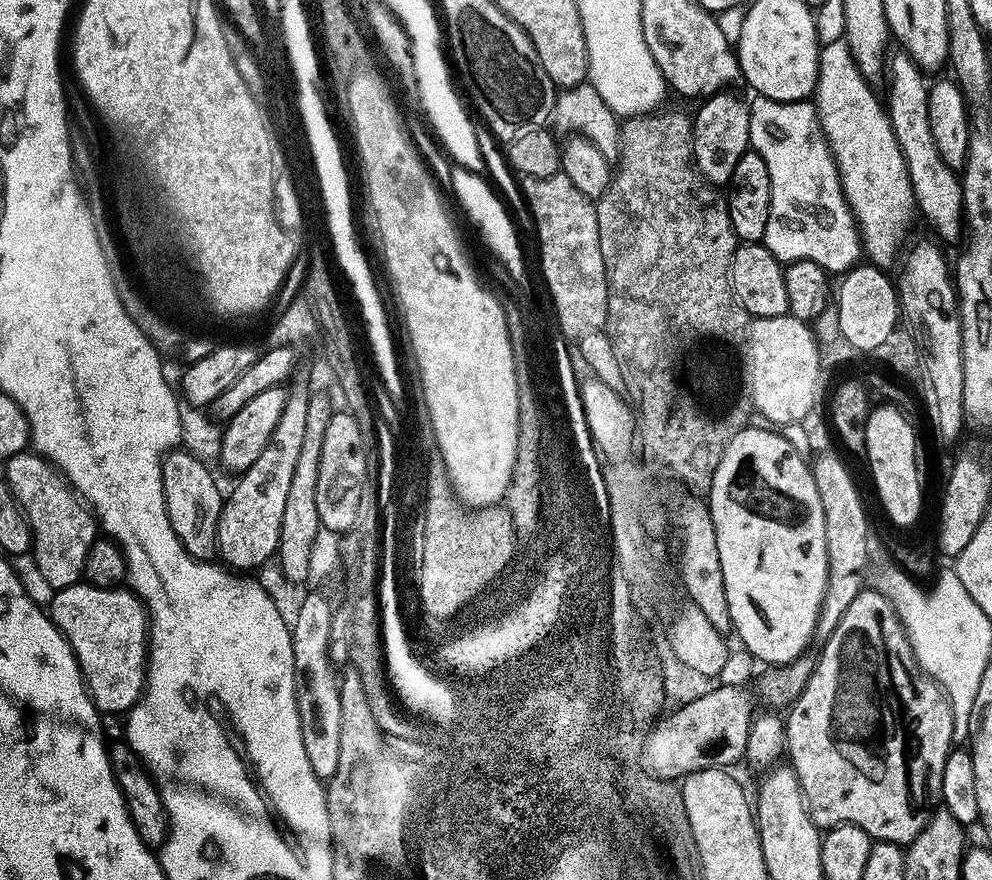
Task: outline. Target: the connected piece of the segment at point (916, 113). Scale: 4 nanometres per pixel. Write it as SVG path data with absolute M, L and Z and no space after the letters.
M905 52L889 57L886 66L886 81L888 80L888 104L886 100L886 111L895 132L896 141L903 152L904 161L907 164L907 174L912 184L913 201L916 203L917 211L922 212L929 224L938 232L938 237L943 243L954 243L963 241L964 238L964 202L961 179L959 175L946 166L942 156L938 152L938 146L934 143L934 134L930 131L929 104L927 83L925 77L915 62Z

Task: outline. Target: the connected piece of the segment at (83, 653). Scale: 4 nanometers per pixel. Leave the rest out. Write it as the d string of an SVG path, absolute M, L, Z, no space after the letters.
M77 582L55 589L50 615L68 640L93 704L101 713L127 713L144 693L148 667L148 614L144 601L127 587L99 588Z

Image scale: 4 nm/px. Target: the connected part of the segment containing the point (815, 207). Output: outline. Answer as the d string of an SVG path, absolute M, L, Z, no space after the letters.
M753 95L751 99L748 104L750 148L766 162L772 187L770 218L766 222L763 244L782 262L809 260L822 266L829 274L848 272L861 263L862 237L856 217L852 215L852 209L848 207L848 200L844 197L840 174L836 171L836 159L828 148L828 139L820 129L820 120L816 117L813 105L808 102L778 102L757 95Z

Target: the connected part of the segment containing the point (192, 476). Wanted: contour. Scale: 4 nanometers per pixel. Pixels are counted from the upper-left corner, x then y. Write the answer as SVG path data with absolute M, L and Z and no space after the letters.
M173 450L165 456L160 475L164 487L164 508L168 512L174 534L195 560L205 562L217 555L216 535L220 512L225 502L218 496L212 471L209 465L203 464L189 452Z

